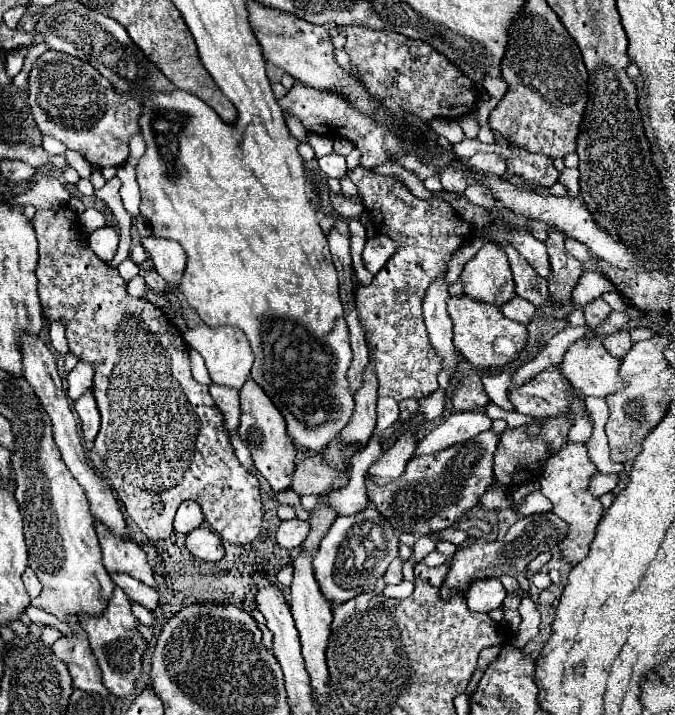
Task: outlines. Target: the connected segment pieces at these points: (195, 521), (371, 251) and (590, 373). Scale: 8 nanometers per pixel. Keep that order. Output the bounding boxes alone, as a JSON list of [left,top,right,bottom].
[[174,500,204,534],[362,234,398,274],[560,336,622,396]]

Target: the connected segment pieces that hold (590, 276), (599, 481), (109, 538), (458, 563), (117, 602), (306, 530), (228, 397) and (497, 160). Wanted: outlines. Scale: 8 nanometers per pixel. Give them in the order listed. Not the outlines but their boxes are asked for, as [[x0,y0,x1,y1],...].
[[572,270,616,308],[588,474,618,498],[96,522,158,588],[442,514,570,596],[80,588,148,698],[276,520,310,548],[210,384,240,434],[470,152,506,174]]

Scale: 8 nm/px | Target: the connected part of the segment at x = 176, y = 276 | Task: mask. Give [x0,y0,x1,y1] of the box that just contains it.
[142,238,186,290]

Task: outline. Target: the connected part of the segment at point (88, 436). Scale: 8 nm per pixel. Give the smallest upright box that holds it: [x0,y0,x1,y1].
[74,392,100,442]

